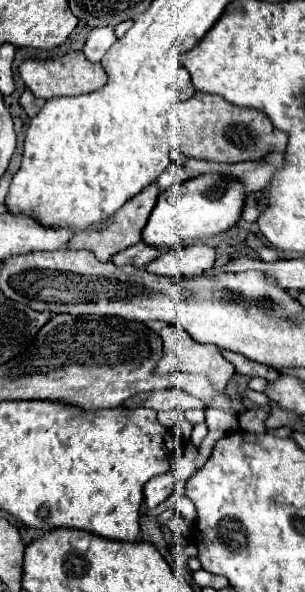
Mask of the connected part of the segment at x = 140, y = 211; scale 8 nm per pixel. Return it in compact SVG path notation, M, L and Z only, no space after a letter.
M151 183L151 187L145 187L139 195L135 195L133 199L129 199L119 211L117 215L113 215L115 219L113 221L107 221L103 229L87 229L87 231L79 231L75 233L75 237L69 241L69 247L71 249L87 249L91 251L99 261L109 261L115 253L135 245L141 241L141 233L143 233L143 227L147 225L149 221L149 215L155 207L155 201L157 201L157 195L159 195L159 189Z

